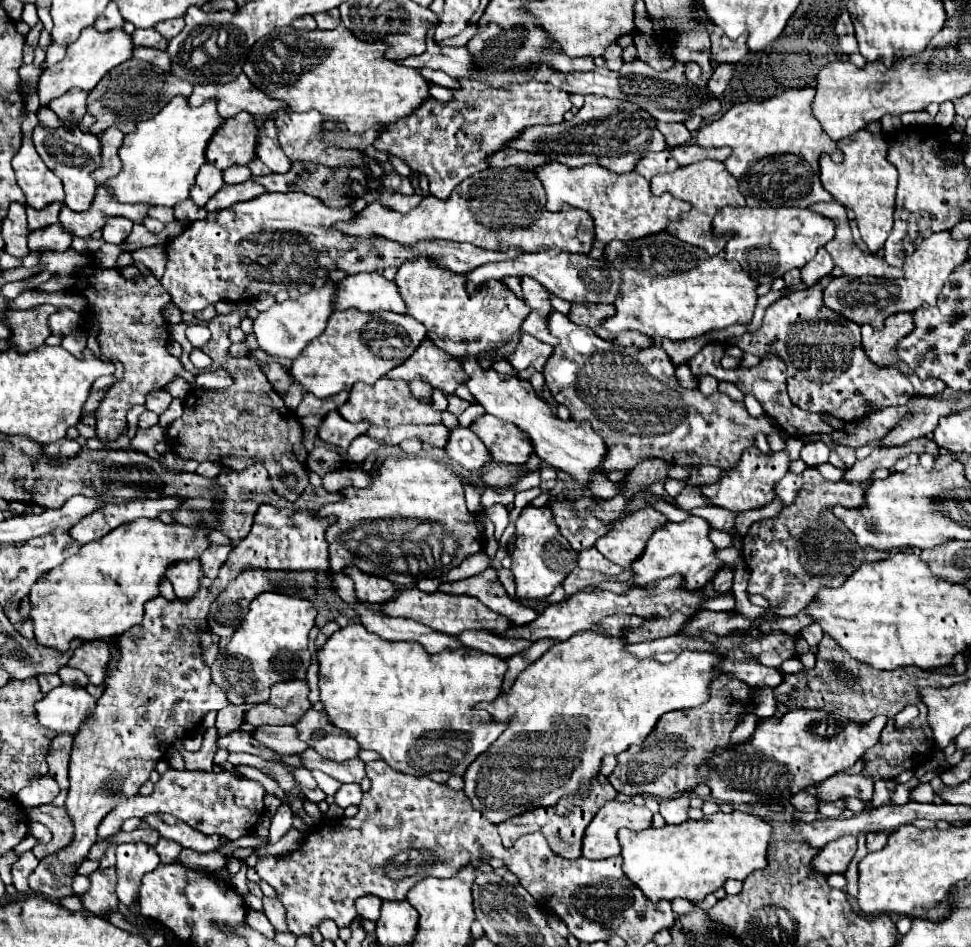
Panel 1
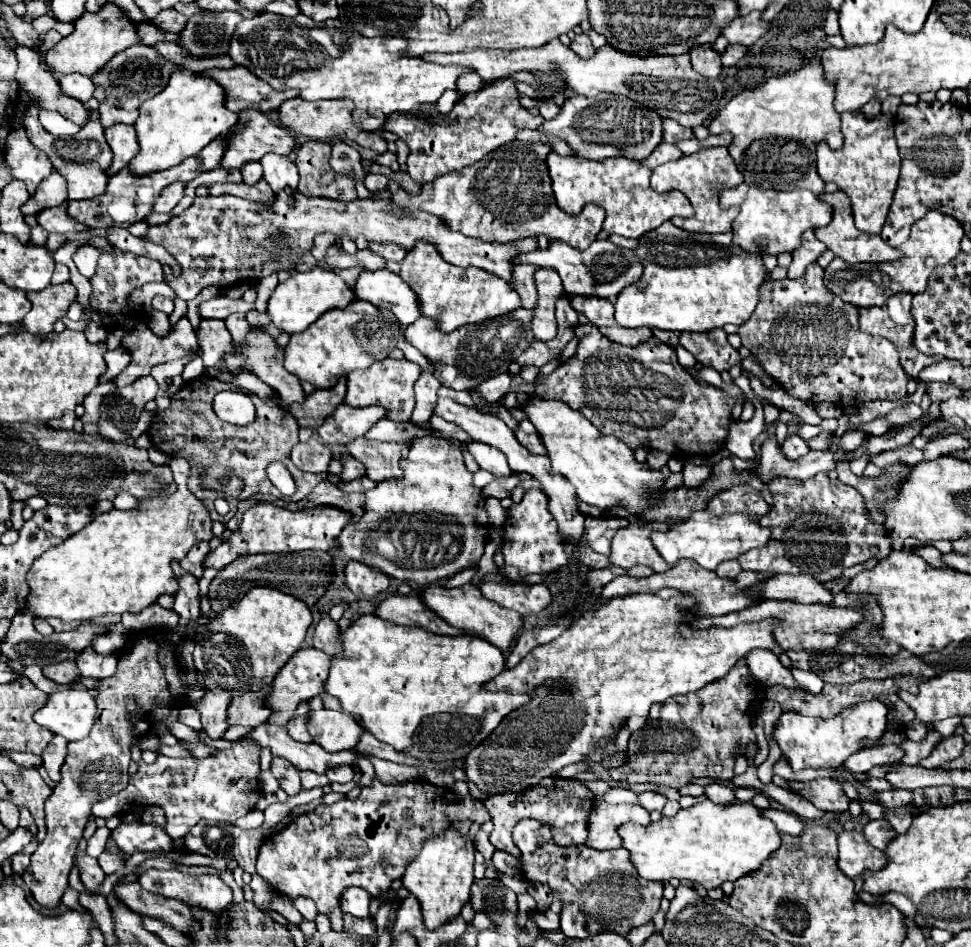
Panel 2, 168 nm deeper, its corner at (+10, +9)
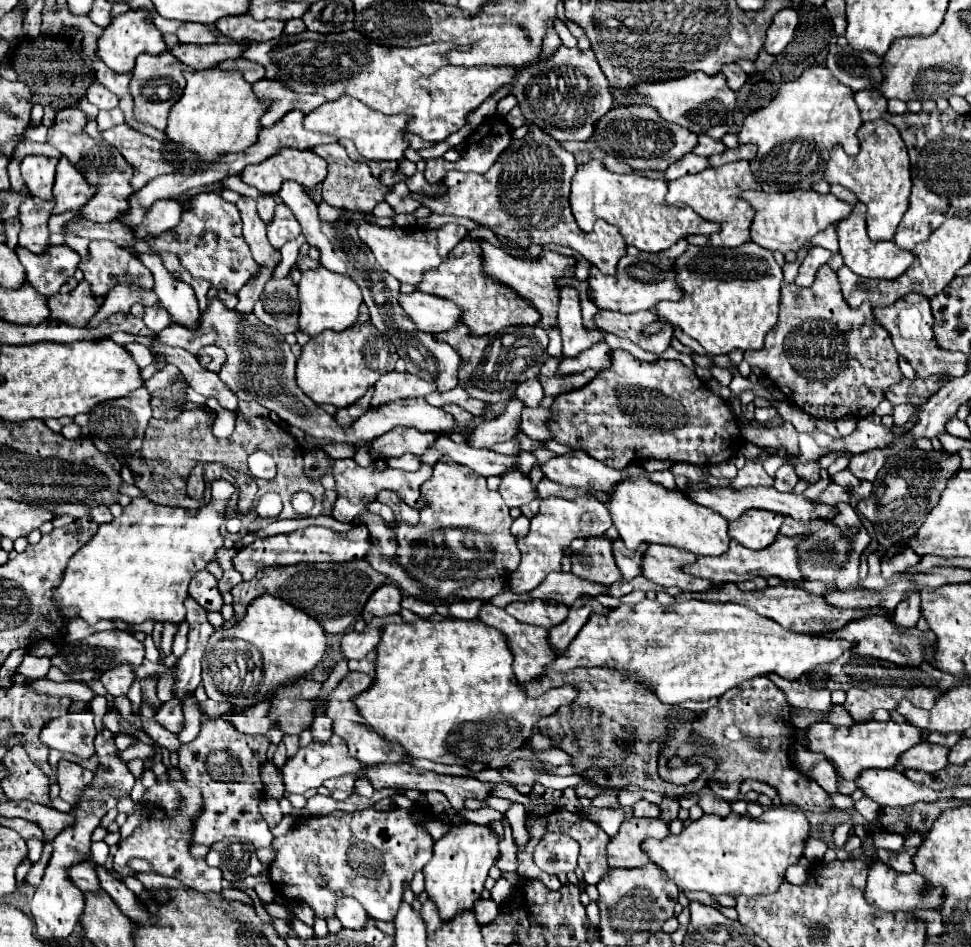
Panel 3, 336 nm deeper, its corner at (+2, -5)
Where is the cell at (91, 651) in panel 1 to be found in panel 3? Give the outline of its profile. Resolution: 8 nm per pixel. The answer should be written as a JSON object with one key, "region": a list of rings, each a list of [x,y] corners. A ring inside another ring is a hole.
{"region":[[[120,665],[120,667],[114,667],[114,669],[102,673],[102,683],[112,697],[126,695],[132,681],[134,681],[134,673],[128,665]]]}

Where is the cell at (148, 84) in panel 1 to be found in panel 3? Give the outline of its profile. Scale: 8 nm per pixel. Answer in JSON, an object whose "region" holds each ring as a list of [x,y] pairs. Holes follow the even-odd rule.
{"region":[[[162,53],[162,55],[140,55],[136,59],[136,67],[132,71],[132,81],[128,85],[128,91],[134,99],[134,119],[140,123],[150,123],[156,129],[164,129],[166,117],[168,117],[168,107],[180,99],[184,91],[184,69],[186,65],[180,63],[172,53]]]}

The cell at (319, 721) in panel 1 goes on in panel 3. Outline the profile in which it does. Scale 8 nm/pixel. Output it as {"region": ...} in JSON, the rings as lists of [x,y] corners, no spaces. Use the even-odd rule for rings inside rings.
{"region":[[[334,721],[332,733],[342,737],[348,745],[348,753],[366,765],[376,765],[384,761],[402,761],[404,751],[396,751],[396,747],[384,745],[384,739],[380,739],[368,725],[352,723],[352,721]]]}

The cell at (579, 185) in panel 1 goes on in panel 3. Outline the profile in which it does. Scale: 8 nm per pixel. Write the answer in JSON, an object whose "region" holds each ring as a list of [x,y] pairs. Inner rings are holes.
{"region":[[[588,161],[578,165],[578,171],[572,179],[570,207],[582,231],[592,231],[596,219],[604,219],[620,229],[620,235],[624,237],[626,245],[634,245],[646,253],[668,249],[686,235],[710,235],[720,231],[716,223],[708,223],[690,207],[668,205],[664,201],[664,195],[666,181],[662,179],[648,179],[644,175],[634,173],[618,175],[606,171],[600,161]]]}

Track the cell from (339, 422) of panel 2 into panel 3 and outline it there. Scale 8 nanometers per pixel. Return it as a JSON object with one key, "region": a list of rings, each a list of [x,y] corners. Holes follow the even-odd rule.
{"region":[[[394,427],[388,433],[366,441],[364,445],[380,457],[400,457],[404,453],[414,453],[420,457],[436,439],[438,435],[430,431],[422,433],[412,427]]]}

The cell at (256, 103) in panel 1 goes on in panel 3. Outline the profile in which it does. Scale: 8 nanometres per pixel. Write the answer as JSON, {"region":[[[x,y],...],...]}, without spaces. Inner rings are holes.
{"region":[[[268,79],[256,81],[252,85],[252,89],[254,89],[256,97],[262,103],[268,103],[270,105],[268,111],[260,119],[260,125],[262,127],[274,125],[288,111],[298,109],[302,113],[308,113],[308,111],[314,111],[316,107],[320,107],[322,103],[326,103],[326,99],[320,99],[320,95],[296,95],[296,93],[288,91],[286,87],[282,87],[280,83],[268,81]]]}

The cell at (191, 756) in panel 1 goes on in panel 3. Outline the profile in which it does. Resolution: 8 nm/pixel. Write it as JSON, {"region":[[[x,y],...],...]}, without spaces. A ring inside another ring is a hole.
{"region":[[[267,702],[258,703],[256,707],[252,707],[250,711],[246,713],[228,713],[228,715],[222,715],[220,719],[234,725],[240,733],[246,733],[246,735],[258,735],[258,733],[266,733],[270,727],[272,727],[272,721],[266,719],[266,713],[270,709],[270,704]]]}

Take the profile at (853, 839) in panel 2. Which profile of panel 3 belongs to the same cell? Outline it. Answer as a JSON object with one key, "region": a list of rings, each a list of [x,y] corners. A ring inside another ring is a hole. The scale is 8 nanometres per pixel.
{"region":[[[872,859],[868,867],[868,879],[864,887],[864,899],[884,911],[912,911],[912,909],[934,909],[940,907],[942,891],[940,889],[926,889],[926,881],[922,875],[916,873],[898,873],[880,859]]]}

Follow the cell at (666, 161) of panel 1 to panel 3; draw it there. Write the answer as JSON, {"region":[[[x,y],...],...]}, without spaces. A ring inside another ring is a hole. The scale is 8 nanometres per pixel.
{"region":[[[686,153],[682,155],[676,163],[672,163],[666,171],[664,171],[664,179],[666,181],[672,181],[672,179],[678,179],[678,177],[684,177],[684,175],[692,175],[692,173],[700,173],[708,167],[708,161],[704,157],[698,157],[694,153]]]}

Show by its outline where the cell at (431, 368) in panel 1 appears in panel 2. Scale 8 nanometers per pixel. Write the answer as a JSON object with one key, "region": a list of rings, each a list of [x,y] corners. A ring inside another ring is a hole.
{"region":[[[516,309],[512,313],[500,315],[496,319],[488,319],[484,323],[474,323],[474,325],[464,325],[452,333],[444,333],[438,329],[438,323],[434,319],[428,317],[420,317],[418,321],[414,321],[412,325],[406,327],[406,339],[426,357],[430,357],[434,361],[434,369],[436,369],[436,377],[442,381],[442,385],[456,389],[456,391],[470,391],[476,385],[480,385],[482,381],[496,377],[500,373],[506,373],[510,363],[516,361],[516,355],[520,355],[532,341],[532,311],[526,309]]]}

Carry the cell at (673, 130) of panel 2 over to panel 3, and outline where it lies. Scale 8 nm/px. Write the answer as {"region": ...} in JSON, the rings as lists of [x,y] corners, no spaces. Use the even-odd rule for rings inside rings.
{"region":[[[702,135],[702,137],[698,137],[698,143],[696,143],[696,147],[692,149],[696,155],[702,155],[702,157],[710,157],[710,155],[714,155],[714,153],[722,153],[726,147],[720,143],[720,141],[716,141],[716,139],[708,139],[706,135]]]}

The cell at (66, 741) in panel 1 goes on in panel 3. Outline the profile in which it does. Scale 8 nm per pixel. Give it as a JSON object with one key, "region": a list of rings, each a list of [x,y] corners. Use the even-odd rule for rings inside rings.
{"region":[[[62,759],[58,763],[56,777],[58,777],[58,785],[60,785],[60,797],[74,805],[76,799],[80,797],[80,791],[84,787],[88,787],[88,783],[92,781],[92,771]]]}

